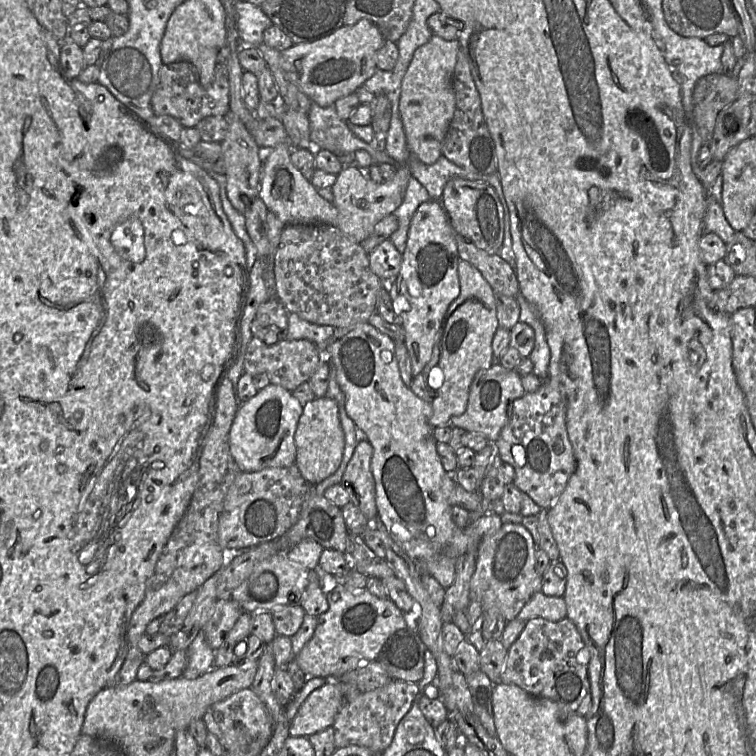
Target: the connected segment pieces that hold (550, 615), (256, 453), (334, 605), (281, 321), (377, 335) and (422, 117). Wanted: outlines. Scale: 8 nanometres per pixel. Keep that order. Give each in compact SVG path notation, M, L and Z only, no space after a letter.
M542 591L535 593L517 616L523 622L544 618L557 622L567 618L567 607L563 597L546 596Z
M270 383L242 403L229 432L230 452L241 472L290 467L296 463L295 431L303 406L292 393Z
M340 584L326 587L325 592L329 608L317 617L313 637L294 656L308 677L331 680L364 663L378 660L387 640L397 631L408 627L407 613L402 612L389 598L378 598L368 590L350 591Z
M270 297L262 303L256 312L253 324L253 336L263 343L274 344L286 339L288 312L277 297Z
M368 322L335 328L324 357L335 367L336 380L345 397L347 415L373 447L371 471L375 482L377 519L394 542L422 570L428 571L442 587L448 588L455 581L457 559L469 552L476 553L483 538L502 527L500 515L488 513L474 517L463 528L455 524L448 498L457 483L453 473L444 469L437 453L434 427L428 421L433 412L432 404L415 395L402 381L395 356L395 342L390 337Z
M432 35L428 42L415 50L402 81L399 114L405 132L407 147L411 156L416 156L426 165L435 163L442 155L442 144L455 112L456 102L452 87L452 76L459 51L460 44L457 40L446 40Z

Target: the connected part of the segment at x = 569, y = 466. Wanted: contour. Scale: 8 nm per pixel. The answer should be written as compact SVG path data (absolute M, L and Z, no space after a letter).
M543 380L534 392L514 400L510 417L495 441L501 459L514 467L512 483L542 509L549 509L576 470L573 447L566 428L567 400L557 380Z

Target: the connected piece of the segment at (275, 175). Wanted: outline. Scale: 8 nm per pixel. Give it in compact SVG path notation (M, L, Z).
M282 143L264 153L258 197L268 211L274 213L286 225L322 223L336 226L336 207L322 198L310 181L292 164L290 159L292 149L289 144Z

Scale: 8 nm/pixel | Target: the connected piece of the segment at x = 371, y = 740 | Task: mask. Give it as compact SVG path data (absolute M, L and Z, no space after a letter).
M391 680L378 689L361 692L351 702L344 702L333 725L336 748L359 745L383 753L392 743L399 723L420 696L418 683Z

